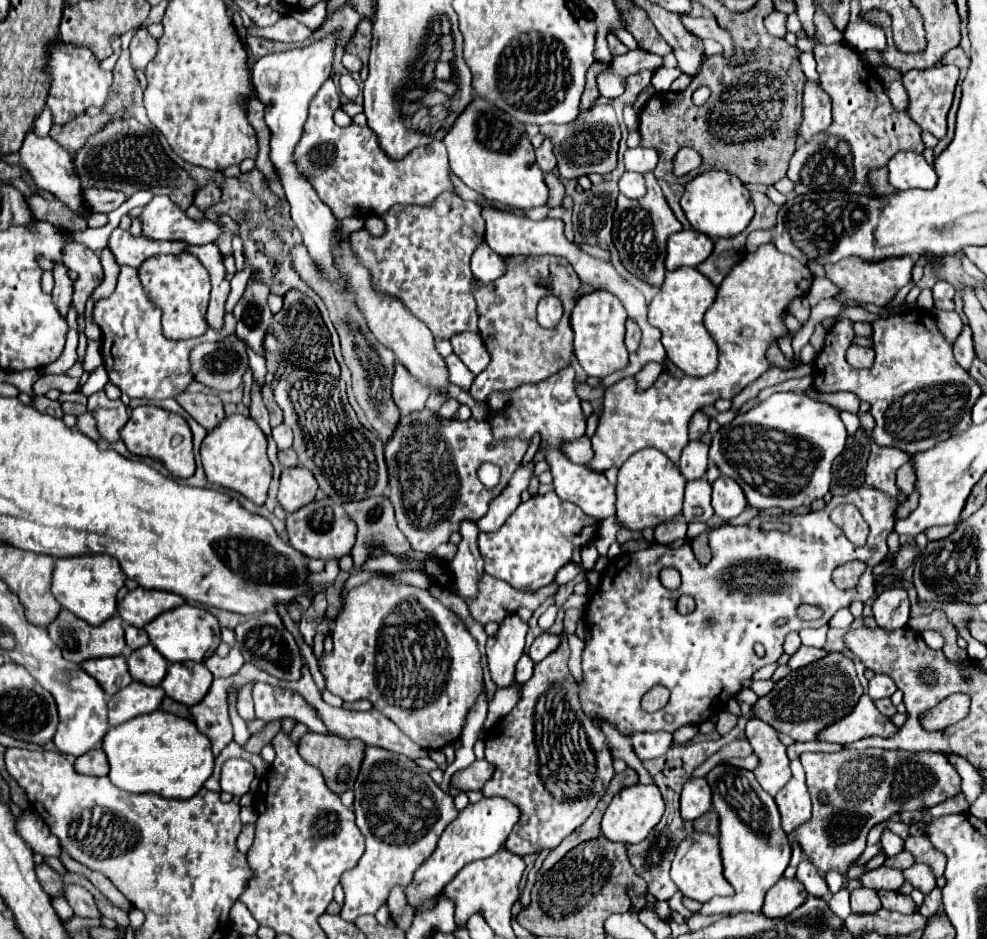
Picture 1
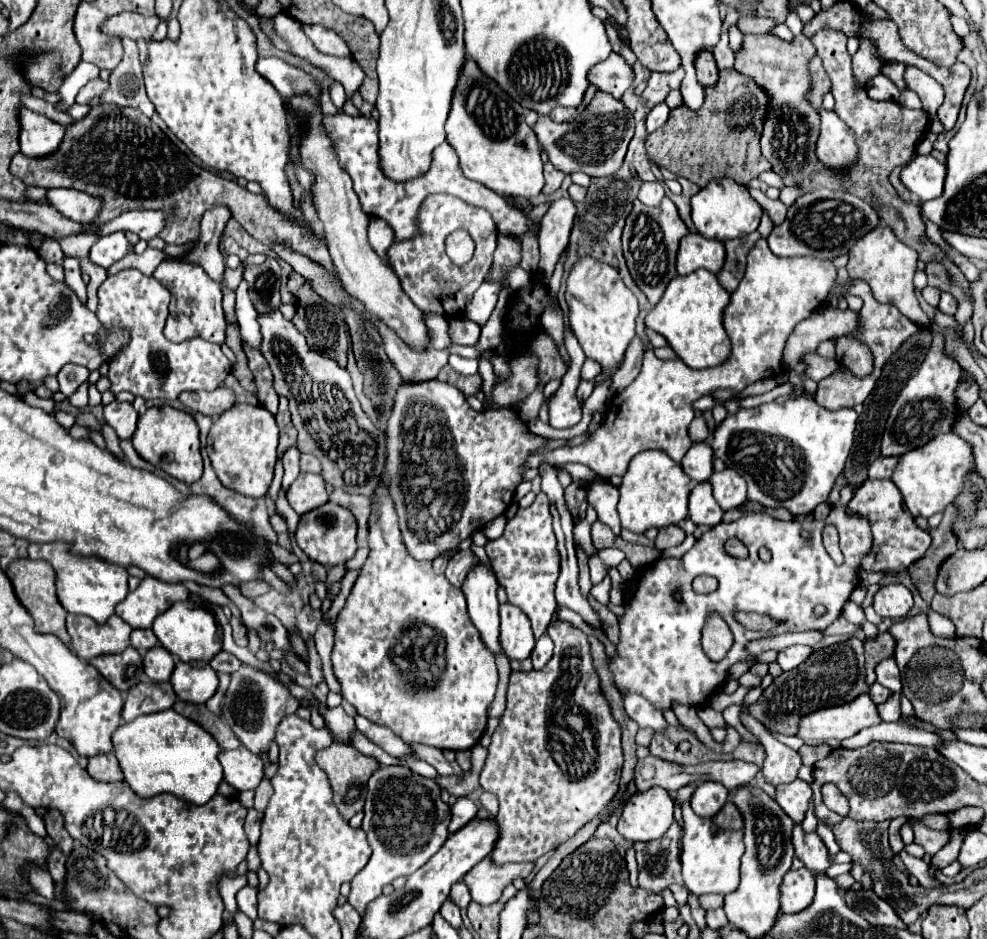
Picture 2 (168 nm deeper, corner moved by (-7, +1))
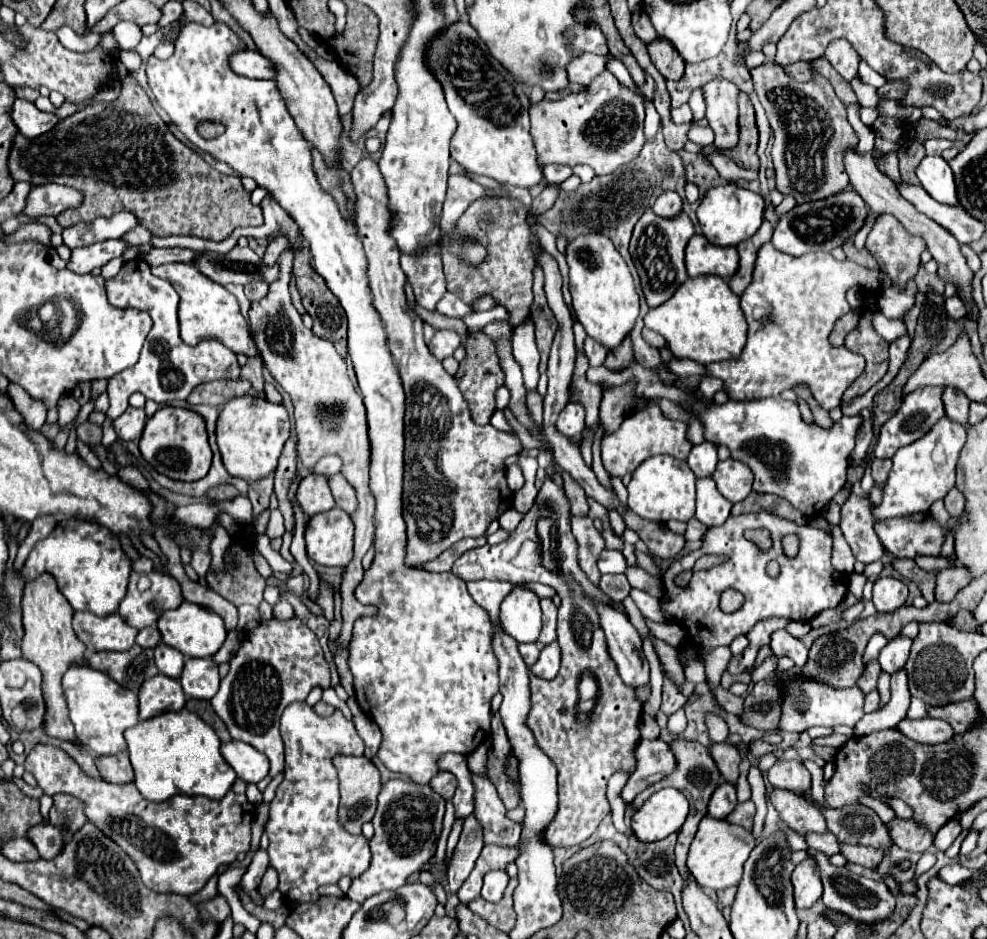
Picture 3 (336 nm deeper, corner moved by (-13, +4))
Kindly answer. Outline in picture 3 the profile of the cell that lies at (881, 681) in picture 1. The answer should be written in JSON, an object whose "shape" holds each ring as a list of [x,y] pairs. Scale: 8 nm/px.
{"shape":[[[894,637],[892,641],[888,641],[888,645],[880,651],[880,657],[878,657],[882,671],[890,673],[890,675],[900,671],[908,659],[910,645],[912,645],[912,641],[908,637]]]}

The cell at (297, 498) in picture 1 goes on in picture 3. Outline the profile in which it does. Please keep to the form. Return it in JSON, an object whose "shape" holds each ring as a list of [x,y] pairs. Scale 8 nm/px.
{"shape":[[[314,473],[300,481],[300,487],[296,491],[296,499],[308,517],[334,507],[334,497],[330,493],[328,479],[322,475],[314,475]]]}

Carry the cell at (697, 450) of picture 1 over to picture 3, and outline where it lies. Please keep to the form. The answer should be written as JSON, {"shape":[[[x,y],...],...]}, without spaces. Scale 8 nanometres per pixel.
{"shape":[[[704,441],[700,445],[694,445],[690,455],[688,455],[688,465],[698,479],[700,477],[712,477],[716,465],[718,465],[716,445],[708,443],[708,441]]]}

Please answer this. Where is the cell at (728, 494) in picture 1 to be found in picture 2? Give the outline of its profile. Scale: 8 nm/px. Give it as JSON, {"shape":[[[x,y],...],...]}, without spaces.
{"shape":[[[730,468],[714,472],[710,476],[710,484],[714,488],[714,498],[722,510],[730,510],[746,502],[746,482],[738,472]]]}

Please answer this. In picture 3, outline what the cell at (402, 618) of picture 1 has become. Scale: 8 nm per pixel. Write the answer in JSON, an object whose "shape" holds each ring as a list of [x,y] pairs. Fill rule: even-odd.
{"shape":[[[186,23],[178,37],[176,37],[176,51],[170,59],[162,61],[158,59],[156,55],[150,55],[148,61],[146,61],[146,75],[148,75],[148,83],[150,83],[150,89],[158,101],[158,105],[170,115],[172,123],[184,133],[184,137],[196,145],[198,149],[210,153],[214,159],[218,161],[224,161],[228,163],[240,177],[252,177],[260,187],[264,187],[276,201],[278,205],[282,205],[282,209],[292,217],[292,221],[298,225],[302,237],[306,239],[306,243],[310,245],[310,253],[312,253],[312,261],[314,261],[314,269],[324,277],[328,289],[340,299],[346,315],[348,315],[348,355],[354,363],[354,369],[356,369],[356,377],[358,377],[358,385],[360,385],[360,393],[364,397],[364,405],[366,405],[366,411],[368,411],[368,435],[370,435],[370,447],[372,447],[372,455],[370,455],[370,489],[372,489],[372,495],[376,499],[376,515],[374,515],[374,523],[376,523],[376,531],[374,531],[374,549],[376,549],[376,555],[374,555],[374,561],[370,565],[370,569],[364,573],[364,579],[362,583],[358,585],[358,589],[354,591],[356,599],[360,603],[376,603],[378,607],[378,615],[376,617],[358,617],[356,623],[354,623],[354,629],[352,629],[352,641],[350,641],[350,647],[348,647],[348,667],[354,675],[354,691],[356,691],[356,701],[360,705],[360,709],[380,727],[382,731],[382,745],[378,749],[378,759],[394,773],[402,773],[402,775],[408,775],[412,781],[416,783],[428,783],[438,773],[438,767],[436,767],[436,759],[446,753],[446,751],[454,751],[454,753],[460,753],[460,755],[470,755],[476,747],[480,747],[482,743],[486,743],[490,739],[490,717],[492,717],[492,709],[490,709],[490,701],[492,697],[498,693],[498,661],[492,653],[492,645],[490,645],[490,635],[492,635],[492,627],[490,627],[490,617],[488,613],[470,597],[468,589],[466,589],[466,583],[460,579],[460,577],[454,577],[454,573],[432,573],[432,571],[426,571],[422,567],[410,567],[406,565],[406,527],[404,527],[404,521],[402,521],[402,471],[404,471],[404,459],[402,459],[402,451],[404,451],[404,391],[402,391],[402,381],[398,377],[398,369],[396,365],[392,363],[392,355],[386,347],[386,333],[384,333],[384,325],[382,325],[382,319],[380,315],[376,313],[376,309],[372,307],[372,293],[370,293],[370,287],[368,287],[368,275],[366,275],[366,269],[368,269],[368,261],[366,261],[366,255],[364,255],[364,249],[362,249],[362,243],[356,235],[356,229],[354,225],[350,225],[338,211],[334,199],[322,191],[322,187],[318,185],[316,181],[316,175],[312,171],[312,157],[310,157],[310,143],[304,139],[304,135],[300,133],[300,129],[296,127],[292,115],[288,113],[286,105],[284,105],[284,99],[276,87],[276,81],[254,81],[254,79],[248,79],[248,77],[242,77],[242,75],[236,75],[232,69],[230,69],[230,55],[234,55],[234,51],[244,51],[246,45],[240,41],[240,37],[226,25],[226,23],[214,23],[212,27],[204,27],[204,25],[198,25],[198,23]],[[202,121],[210,121],[210,123],[222,123],[226,127],[226,131],[220,135],[220,137],[214,137],[214,139],[204,139],[200,133],[198,133],[198,125]]]}

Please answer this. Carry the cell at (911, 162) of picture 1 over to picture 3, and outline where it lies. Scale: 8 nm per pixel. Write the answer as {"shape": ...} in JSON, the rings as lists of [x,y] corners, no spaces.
{"shape":[[[924,157],[920,165],[916,167],[916,177],[920,179],[920,185],[926,189],[930,197],[934,197],[940,203],[956,205],[956,185],[950,165],[942,157]]]}

